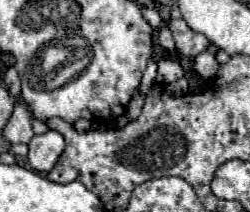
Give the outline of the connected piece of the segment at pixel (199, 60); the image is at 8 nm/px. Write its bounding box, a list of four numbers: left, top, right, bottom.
[193,51,219,79]

